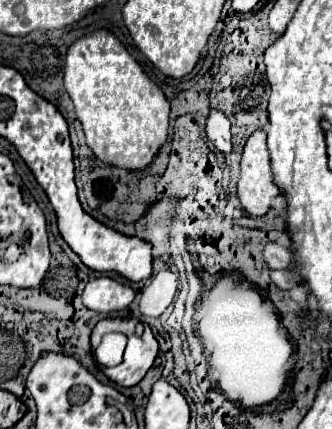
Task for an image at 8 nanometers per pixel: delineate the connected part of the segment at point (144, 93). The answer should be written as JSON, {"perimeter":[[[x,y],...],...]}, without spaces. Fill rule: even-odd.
{"perimeter":[[[98,28],[70,44],[64,66],[64,88],[74,102],[76,116],[82,122],[86,134],[86,144],[94,150],[96,158],[130,170],[146,168],[152,162],[168,136],[170,104],[160,86],[144,74],[140,64],[128,54],[128,50],[110,30]]]}

